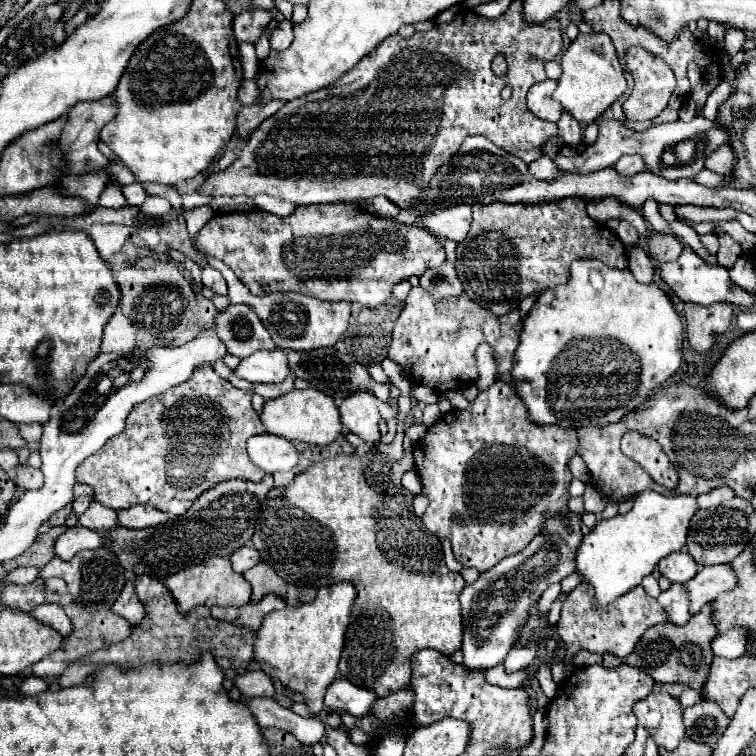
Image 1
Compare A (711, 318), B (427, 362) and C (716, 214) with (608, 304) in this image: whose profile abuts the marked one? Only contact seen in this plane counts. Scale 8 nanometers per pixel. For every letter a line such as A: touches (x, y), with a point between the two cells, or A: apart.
A: touches (684, 333)
B: touches (516, 348)
C: apart

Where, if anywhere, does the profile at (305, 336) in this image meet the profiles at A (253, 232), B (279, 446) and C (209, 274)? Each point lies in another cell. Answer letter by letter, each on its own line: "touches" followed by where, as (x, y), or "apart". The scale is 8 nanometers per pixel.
A: touches (275, 291)
B: apart
C: touches (222, 275)

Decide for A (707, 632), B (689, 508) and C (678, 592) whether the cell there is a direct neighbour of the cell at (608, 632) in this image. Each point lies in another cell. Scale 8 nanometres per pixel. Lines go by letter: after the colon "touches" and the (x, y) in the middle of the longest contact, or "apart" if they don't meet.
A: touches (643, 634)
B: touches (609, 603)
C: touches (663, 608)

